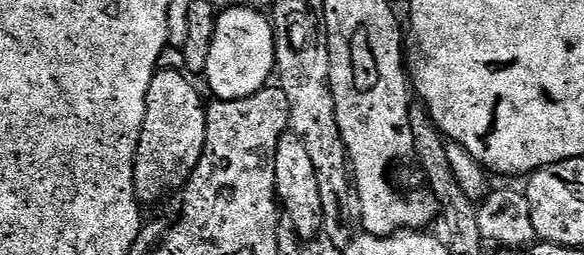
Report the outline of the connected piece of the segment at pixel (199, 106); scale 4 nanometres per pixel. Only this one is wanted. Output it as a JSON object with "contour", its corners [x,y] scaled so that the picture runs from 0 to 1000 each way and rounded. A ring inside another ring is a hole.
{"contour":[[[271,271],[259,314],[259,345],[252,345],[252,439],[245,455],[245,518],[238,533],[235,608],[228,631],[228,702],[235,788],[243,800],[269,792],[289,757],[308,749],[324,710],[327,675],[341,643],[348,612],[348,565],[354,533],[353,388],[344,388],[341,357],[330,341],[332,310],[308,275]]]}

